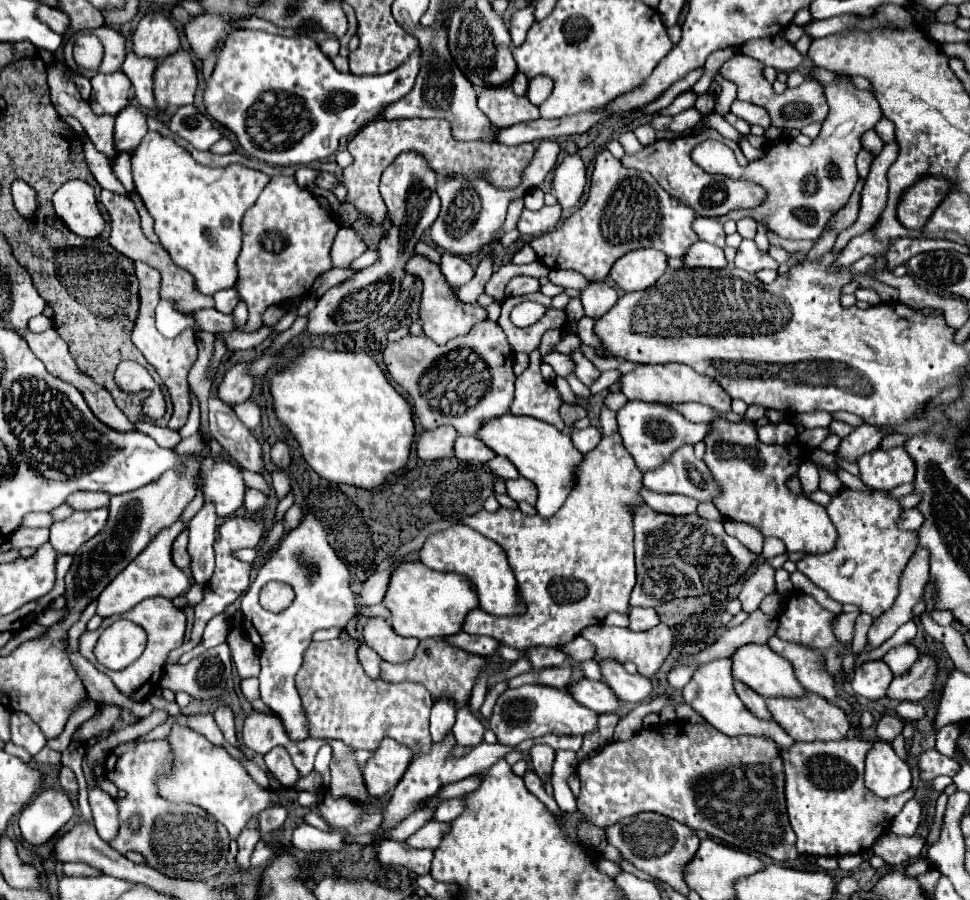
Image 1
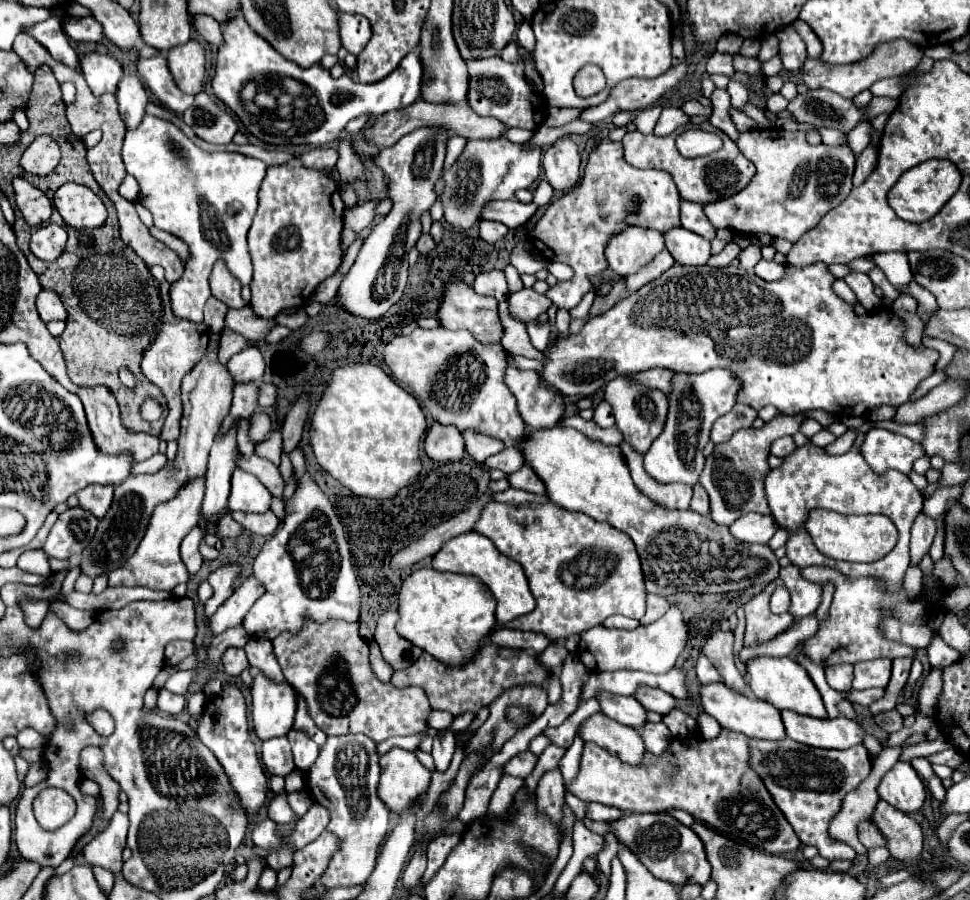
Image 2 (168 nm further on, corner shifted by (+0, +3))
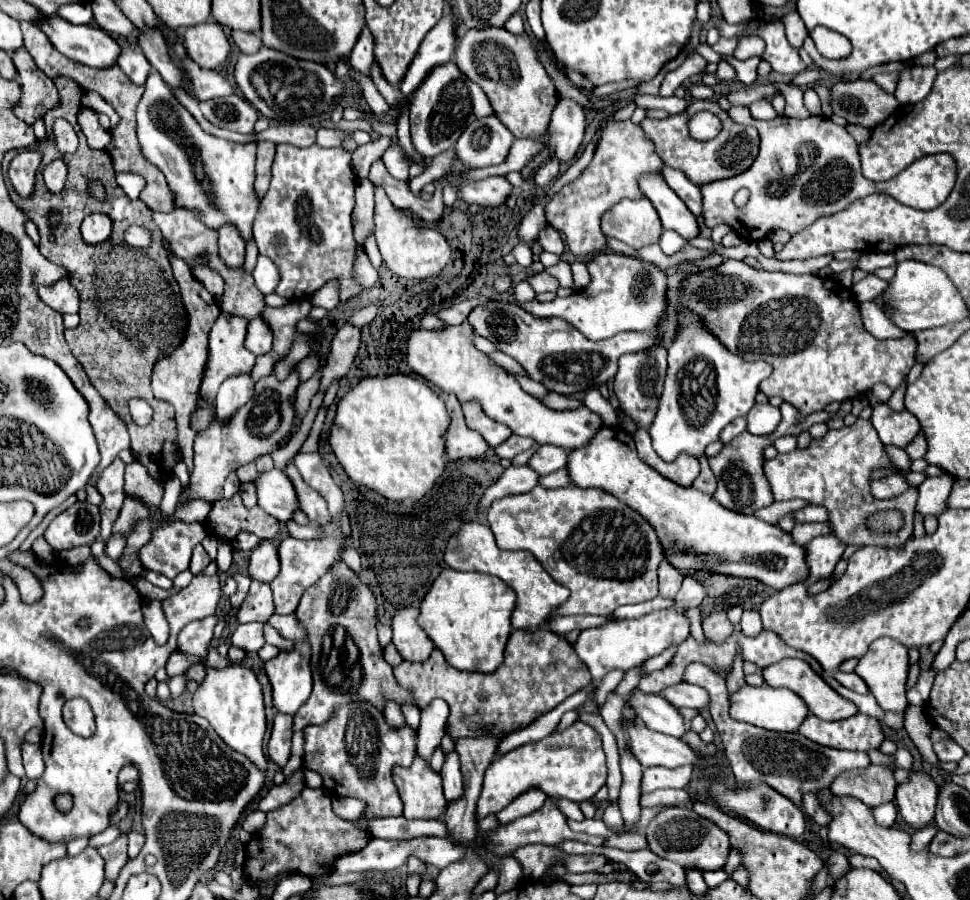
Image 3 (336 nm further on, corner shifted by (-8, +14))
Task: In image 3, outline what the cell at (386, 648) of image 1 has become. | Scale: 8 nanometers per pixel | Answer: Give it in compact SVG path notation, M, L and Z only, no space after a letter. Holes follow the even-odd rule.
M401 608L391 620L393 644L409 662L425 662L435 648L429 636L419 628L417 614L417 608Z

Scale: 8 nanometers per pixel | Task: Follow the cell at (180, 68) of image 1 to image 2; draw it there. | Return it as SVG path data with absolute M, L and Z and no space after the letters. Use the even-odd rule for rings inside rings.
M197 41L177 45L167 51L169 69L175 77L177 87L187 95L197 95L203 91L205 79L205 49Z

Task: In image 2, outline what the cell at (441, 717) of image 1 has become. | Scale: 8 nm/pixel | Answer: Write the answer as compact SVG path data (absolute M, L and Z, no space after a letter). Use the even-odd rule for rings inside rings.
M439 731L435 741L433 741L433 761L435 761L435 771L447 771L451 759L455 753L455 735L451 731Z

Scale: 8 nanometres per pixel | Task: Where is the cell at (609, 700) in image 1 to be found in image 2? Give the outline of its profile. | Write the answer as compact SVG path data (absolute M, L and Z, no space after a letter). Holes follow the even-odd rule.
M599 693L601 711L627 727L643 727L647 723L647 711L635 697L623 697L613 693Z

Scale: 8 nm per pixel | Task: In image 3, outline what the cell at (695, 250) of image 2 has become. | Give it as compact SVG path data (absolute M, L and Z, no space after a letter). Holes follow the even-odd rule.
M653 174L643 176L641 190L659 212L659 218L665 230L675 230L685 240L693 240L699 236L697 218L685 208L685 202L679 200L679 196L665 184L663 178L653 176Z

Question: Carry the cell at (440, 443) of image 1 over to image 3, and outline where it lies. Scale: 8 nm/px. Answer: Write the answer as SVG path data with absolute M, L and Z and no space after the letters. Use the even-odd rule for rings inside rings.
M453 394L445 396L445 406L451 418L451 424L445 432L445 452L451 460L459 460L459 458L481 458L487 450L489 444L485 444L485 440L481 438L479 432L471 430L465 420L463 420L463 410L461 404L457 402L457 398Z

